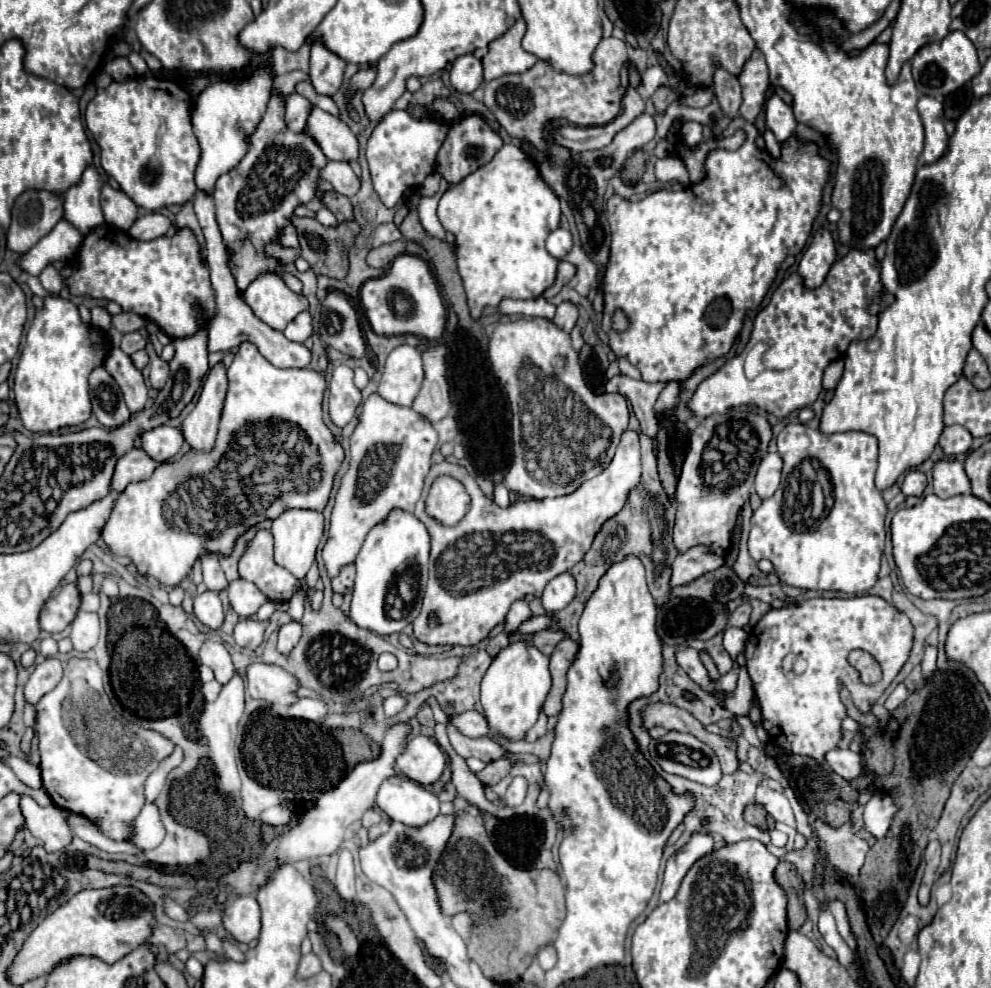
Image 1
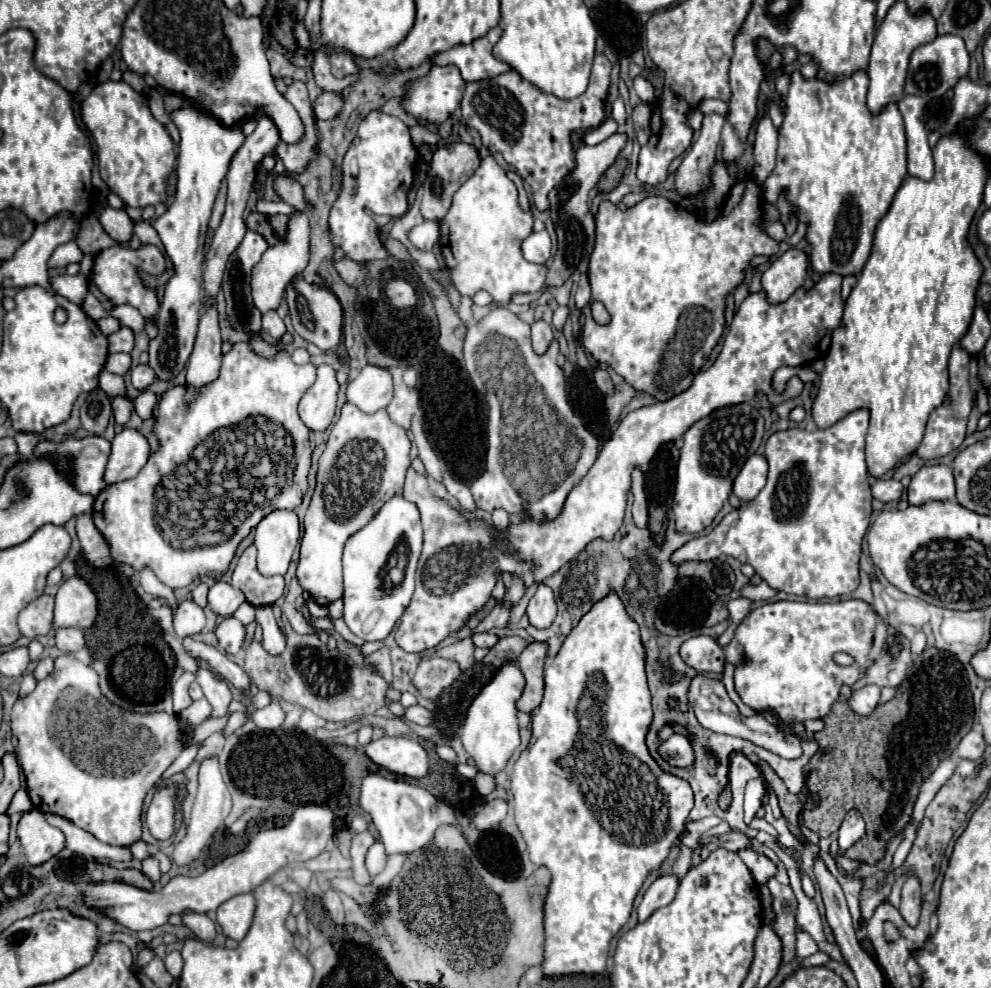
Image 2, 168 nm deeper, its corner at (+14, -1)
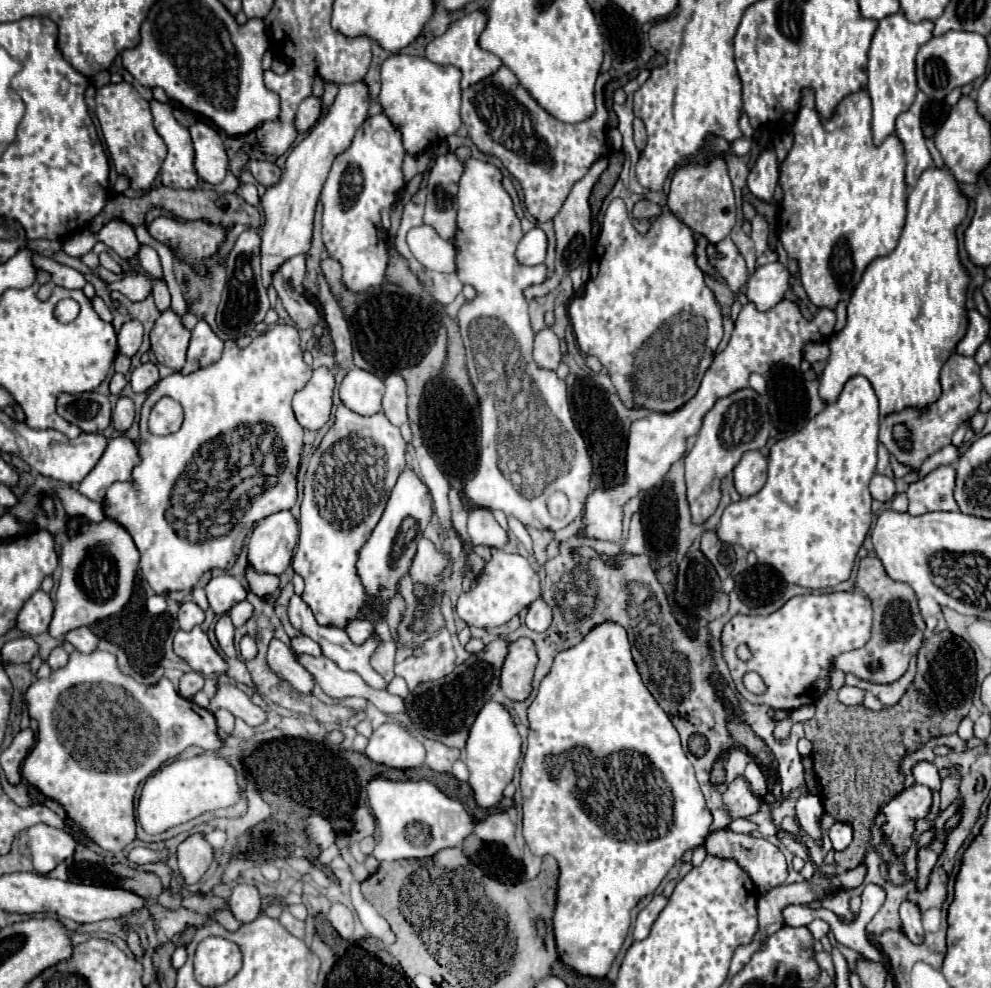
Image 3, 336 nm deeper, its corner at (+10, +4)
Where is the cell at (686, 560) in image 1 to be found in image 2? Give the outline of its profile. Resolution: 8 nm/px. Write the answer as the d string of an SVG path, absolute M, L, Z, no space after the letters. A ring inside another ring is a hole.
M858 408L850 414L846 414L842 420L838 420L836 424L832 424L830 428L824 430L816 430L816 432L806 432L800 428L790 428L784 432L776 432L768 438L766 442L766 460L768 460L768 482L766 486L760 490L760 494L754 500L742 502L738 508L734 508L730 514L726 514L722 518L722 522L706 536L698 536L694 540L690 540L688 544L684 544L684 548L676 550L672 554L672 560L676 560L676 564L686 562L686 560L716 560L720 556L734 556L740 562L748 562L750 566L754 566L756 574L762 576L764 582L768 582L774 590L782 590L786 594L796 594L796 596L806 596L806 598L836 598L836 596L846 596L852 594L858 588L858 560L860 560L860 544L862 538L868 530L870 524L870 514L872 514L872 494L870 494L870 484L866 484L868 480L868 470L866 470L866 460L864 460L864 438L868 432L868 420L870 420L870 412L868 408Z

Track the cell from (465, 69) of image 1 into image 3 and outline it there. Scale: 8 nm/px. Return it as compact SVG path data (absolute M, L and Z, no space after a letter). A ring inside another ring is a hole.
M392 55L382 63L382 91L378 101L382 103L382 111L400 127L408 153L418 153L458 131L462 123L460 77L458 67L438 65L424 57Z

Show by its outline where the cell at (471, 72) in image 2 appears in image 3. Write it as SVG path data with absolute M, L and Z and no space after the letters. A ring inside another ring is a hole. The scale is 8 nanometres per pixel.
M472 11L472 13L464 15L460 21L456 21L442 37L436 37L434 41L430 41L426 47L426 57L430 61L440 63L440 65L454 65L462 71L462 87L464 89L478 83L480 79L492 75L502 65L500 59L496 59L496 55L484 51L478 45L478 39L480 39L486 23L488 23L488 17L484 11Z

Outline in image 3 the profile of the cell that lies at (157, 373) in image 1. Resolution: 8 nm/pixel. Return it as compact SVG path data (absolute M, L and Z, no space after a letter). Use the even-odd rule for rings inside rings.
M142 363L140 367L136 367L132 371L132 377L130 377L130 385L136 393L140 391L148 391L150 387L154 387L158 383L158 367L154 363Z

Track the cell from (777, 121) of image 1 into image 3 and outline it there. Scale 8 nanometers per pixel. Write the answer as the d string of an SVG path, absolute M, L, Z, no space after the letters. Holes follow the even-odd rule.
M764 149L750 169L748 175L748 189L754 197L762 201L770 201L778 183L778 159L774 149Z

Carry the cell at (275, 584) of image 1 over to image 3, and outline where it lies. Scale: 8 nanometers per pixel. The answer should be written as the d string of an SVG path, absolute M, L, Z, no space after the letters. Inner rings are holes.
M246 567L246 581L250 591L260 599L268 599L280 587L278 575L260 575L258 571L252 571L252 567Z

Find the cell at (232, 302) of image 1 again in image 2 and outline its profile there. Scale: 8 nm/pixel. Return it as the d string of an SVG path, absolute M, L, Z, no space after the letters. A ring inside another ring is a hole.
M254 334L252 336L252 340L250 340L250 346L254 348L254 352L258 352L260 356L264 356L264 358L272 358L272 356L276 356L276 346L272 346L272 344L268 344L260 334Z

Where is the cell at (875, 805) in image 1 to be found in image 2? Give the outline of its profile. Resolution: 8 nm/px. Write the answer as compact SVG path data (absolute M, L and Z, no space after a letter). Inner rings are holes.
M848 812L842 826L840 826L840 830L838 830L838 846L840 846L840 850L850 848L862 836L864 836L864 820L862 820L860 812Z

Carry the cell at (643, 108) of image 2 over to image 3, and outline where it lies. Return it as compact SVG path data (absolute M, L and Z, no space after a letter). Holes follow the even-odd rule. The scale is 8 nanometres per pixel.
M634 119L634 143L636 143L638 151L642 151L646 145L646 127L644 127L642 119Z

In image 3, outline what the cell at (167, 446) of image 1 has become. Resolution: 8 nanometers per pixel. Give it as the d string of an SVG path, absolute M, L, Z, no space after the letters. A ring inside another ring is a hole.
M122 433L108 441L104 455L96 463L96 467L84 477L78 491L84 497L102 503L106 489L116 481L128 481L136 463L140 463L138 443Z

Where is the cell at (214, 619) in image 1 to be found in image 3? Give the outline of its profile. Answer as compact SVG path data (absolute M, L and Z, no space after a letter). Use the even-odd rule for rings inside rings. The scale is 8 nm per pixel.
M194 601L182 603L180 613L178 613L178 625L180 625L180 629L182 631L190 631L192 627L202 625L202 623L204 623L204 611L200 611L200 607L196 607Z

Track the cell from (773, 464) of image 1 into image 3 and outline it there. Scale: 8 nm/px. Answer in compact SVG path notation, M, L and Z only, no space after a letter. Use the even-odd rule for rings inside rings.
M748 451L742 455L740 463L734 467L734 485L740 497L754 495L764 487L768 459L760 451Z

